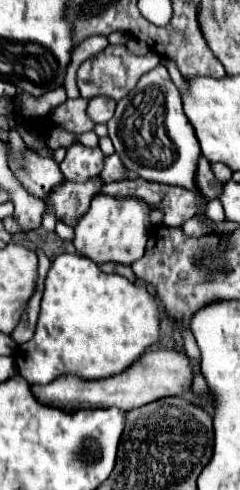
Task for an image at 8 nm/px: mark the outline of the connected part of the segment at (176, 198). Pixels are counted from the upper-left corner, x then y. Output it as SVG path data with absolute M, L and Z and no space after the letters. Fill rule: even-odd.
M127 179L119 183L109 183L103 185L103 193L113 197L135 195L145 199L147 203L156 205L165 213L163 223L167 223L169 227L181 227L187 219L195 217L205 207L205 199L191 189L177 185L161 185L145 179L135 179L135 181Z

